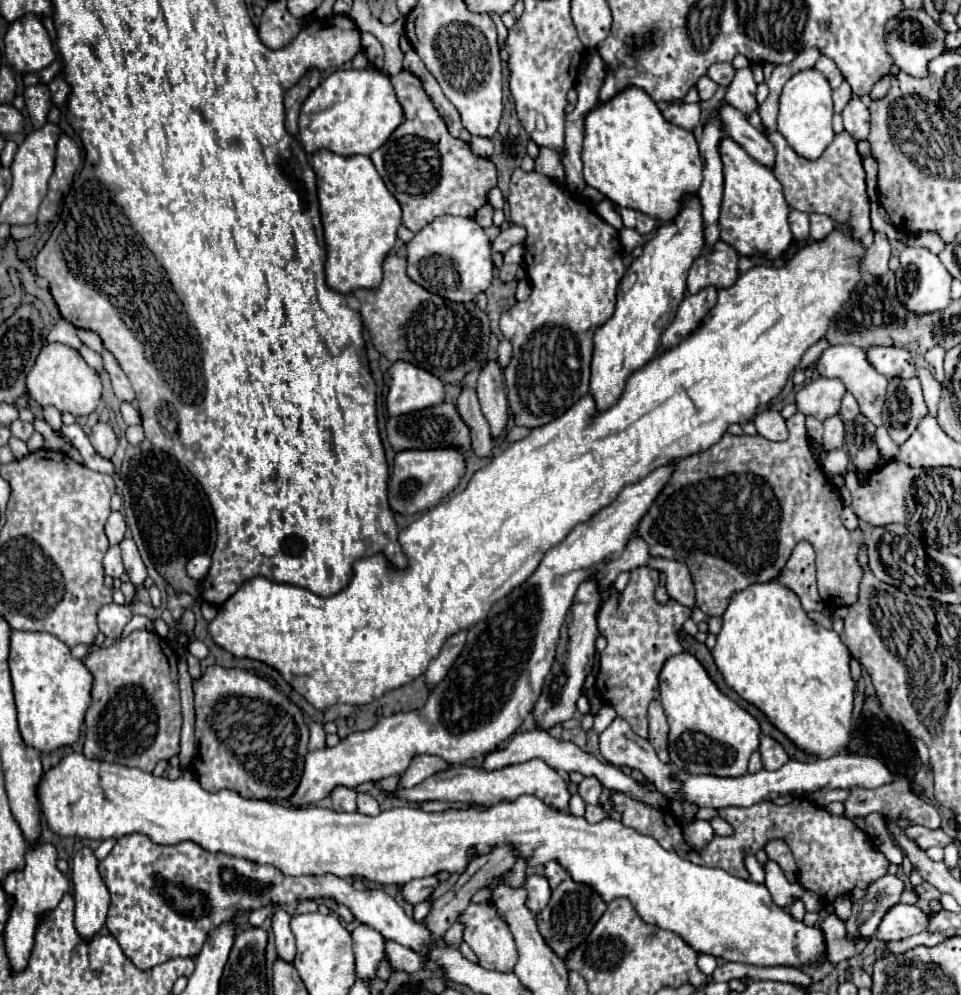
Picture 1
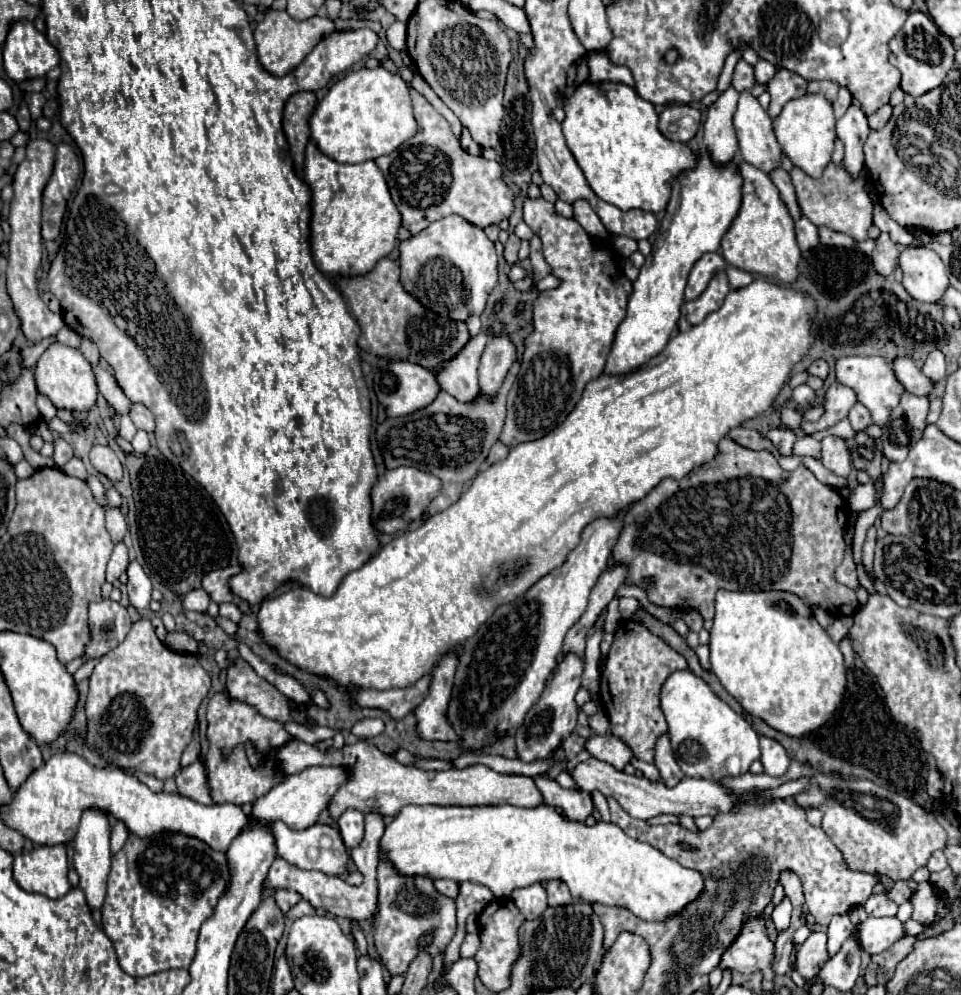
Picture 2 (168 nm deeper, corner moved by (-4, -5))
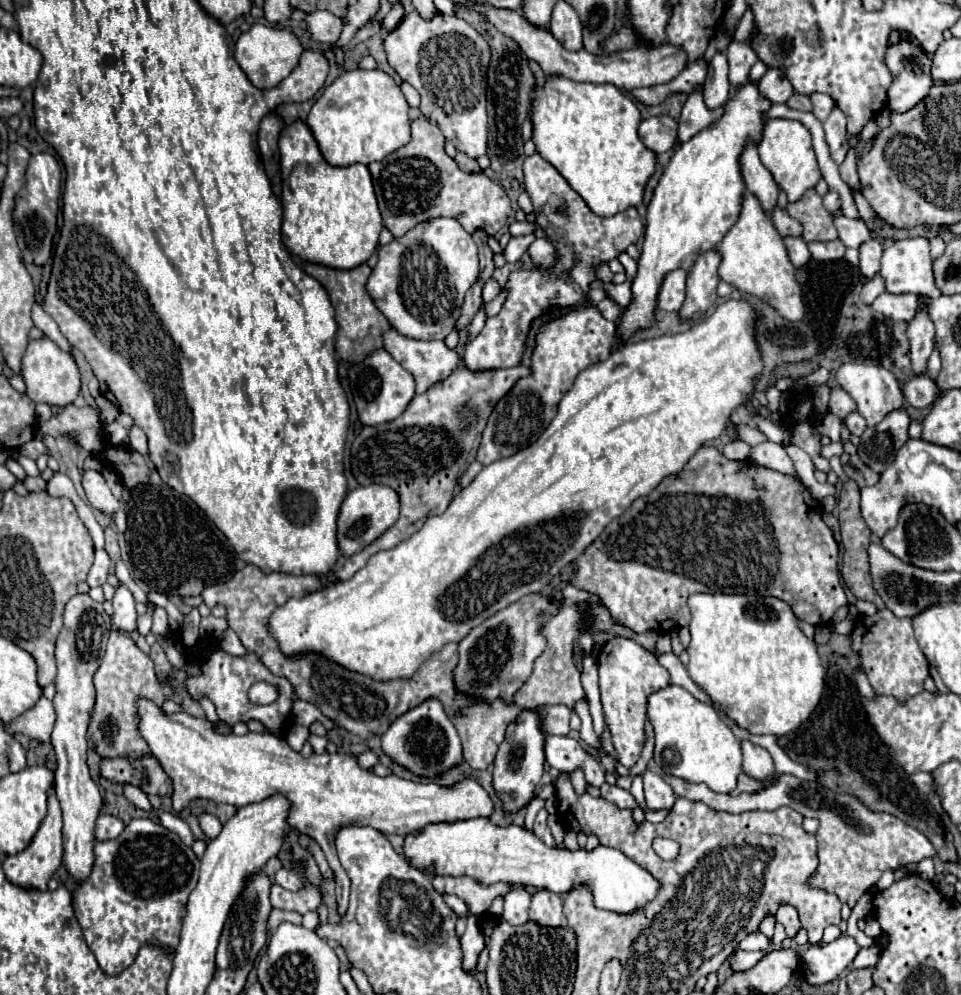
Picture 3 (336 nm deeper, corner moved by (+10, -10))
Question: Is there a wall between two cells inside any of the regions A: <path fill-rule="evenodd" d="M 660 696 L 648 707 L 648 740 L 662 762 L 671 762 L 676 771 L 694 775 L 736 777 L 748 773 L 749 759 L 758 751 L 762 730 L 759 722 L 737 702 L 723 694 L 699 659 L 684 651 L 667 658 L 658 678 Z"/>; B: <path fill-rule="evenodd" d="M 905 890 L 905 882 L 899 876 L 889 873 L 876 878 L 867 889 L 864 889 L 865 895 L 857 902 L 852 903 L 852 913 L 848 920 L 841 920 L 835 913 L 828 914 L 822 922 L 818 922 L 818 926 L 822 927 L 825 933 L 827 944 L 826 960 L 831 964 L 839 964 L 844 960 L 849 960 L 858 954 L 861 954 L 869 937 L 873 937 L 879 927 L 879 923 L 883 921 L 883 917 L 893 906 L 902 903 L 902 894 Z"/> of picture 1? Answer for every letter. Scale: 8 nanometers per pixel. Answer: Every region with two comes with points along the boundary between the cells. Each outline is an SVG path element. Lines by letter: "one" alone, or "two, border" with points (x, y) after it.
A: two, border (658, 698), (668, 726), (667, 752), (670, 761)
B: two, border (846, 921), (846, 932), (848, 934), (868, 937)

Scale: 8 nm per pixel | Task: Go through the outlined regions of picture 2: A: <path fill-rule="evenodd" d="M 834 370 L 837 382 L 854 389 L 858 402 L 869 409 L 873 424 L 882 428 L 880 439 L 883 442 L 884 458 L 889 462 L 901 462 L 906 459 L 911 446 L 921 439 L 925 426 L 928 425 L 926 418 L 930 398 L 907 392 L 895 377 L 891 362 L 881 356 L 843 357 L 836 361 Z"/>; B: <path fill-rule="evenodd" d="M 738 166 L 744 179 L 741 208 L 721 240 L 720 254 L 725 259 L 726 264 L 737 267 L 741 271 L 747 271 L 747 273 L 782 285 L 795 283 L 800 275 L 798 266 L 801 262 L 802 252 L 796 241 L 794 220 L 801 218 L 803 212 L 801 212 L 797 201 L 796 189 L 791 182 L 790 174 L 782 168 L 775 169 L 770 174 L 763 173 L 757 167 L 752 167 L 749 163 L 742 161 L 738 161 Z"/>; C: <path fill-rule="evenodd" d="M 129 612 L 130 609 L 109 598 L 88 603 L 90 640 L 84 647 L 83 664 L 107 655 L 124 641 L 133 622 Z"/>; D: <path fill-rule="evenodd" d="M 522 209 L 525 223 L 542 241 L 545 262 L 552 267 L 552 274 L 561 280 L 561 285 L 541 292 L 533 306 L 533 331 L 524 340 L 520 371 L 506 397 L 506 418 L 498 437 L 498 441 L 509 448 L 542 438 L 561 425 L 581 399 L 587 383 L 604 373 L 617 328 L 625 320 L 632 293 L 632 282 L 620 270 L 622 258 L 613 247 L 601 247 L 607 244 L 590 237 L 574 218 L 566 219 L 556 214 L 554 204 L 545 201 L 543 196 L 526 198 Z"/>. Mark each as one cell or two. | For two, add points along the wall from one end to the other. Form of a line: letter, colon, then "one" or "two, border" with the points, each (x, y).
A: two, border (906, 390), (892, 409), (889, 419), (882, 428)
B: two, border (769, 174), (768, 177), (777, 189), (788, 214), (793, 220)
C: one
D: one

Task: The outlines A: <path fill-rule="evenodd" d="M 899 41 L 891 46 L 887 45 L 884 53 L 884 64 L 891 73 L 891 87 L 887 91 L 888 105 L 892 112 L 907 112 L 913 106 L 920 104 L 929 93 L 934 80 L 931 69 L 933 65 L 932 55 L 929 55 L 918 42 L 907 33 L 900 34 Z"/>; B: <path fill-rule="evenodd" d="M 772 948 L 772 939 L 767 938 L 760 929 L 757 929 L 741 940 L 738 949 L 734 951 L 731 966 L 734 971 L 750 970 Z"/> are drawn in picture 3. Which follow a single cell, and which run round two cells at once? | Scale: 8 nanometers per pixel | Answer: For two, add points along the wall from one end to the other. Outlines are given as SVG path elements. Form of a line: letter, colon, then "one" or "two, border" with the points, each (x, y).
A: one
B: two, border (738, 949), (755, 950), (764, 948), (768, 950)

